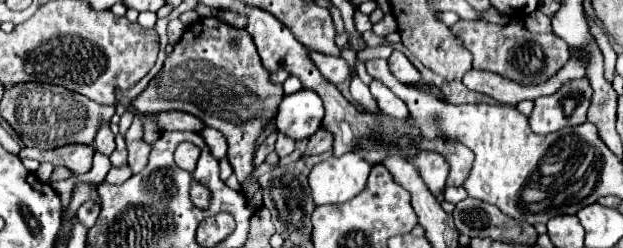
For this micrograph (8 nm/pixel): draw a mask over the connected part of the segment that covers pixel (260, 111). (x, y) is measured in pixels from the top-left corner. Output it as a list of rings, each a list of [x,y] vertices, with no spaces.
[[[201,18],[195,24],[187,28],[183,38],[175,44],[173,52],[167,54],[167,60],[159,74],[149,82],[149,86],[131,102],[133,108],[141,114],[157,114],[165,110],[181,110],[189,112],[193,116],[199,116],[203,120],[223,120],[223,124],[209,124],[209,128],[219,130],[227,142],[227,158],[235,170],[235,176],[241,182],[241,190],[251,198],[259,190],[259,182],[253,178],[253,150],[255,140],[259,138],[265,124],[273,118],[277,112],[279,102],[283,100],[283,86],[271,82],[271,72],[267,72],[261,64],[261,58],[257,54],[257,48],[249,36],[247,30],[229,26],[217,18]]]

